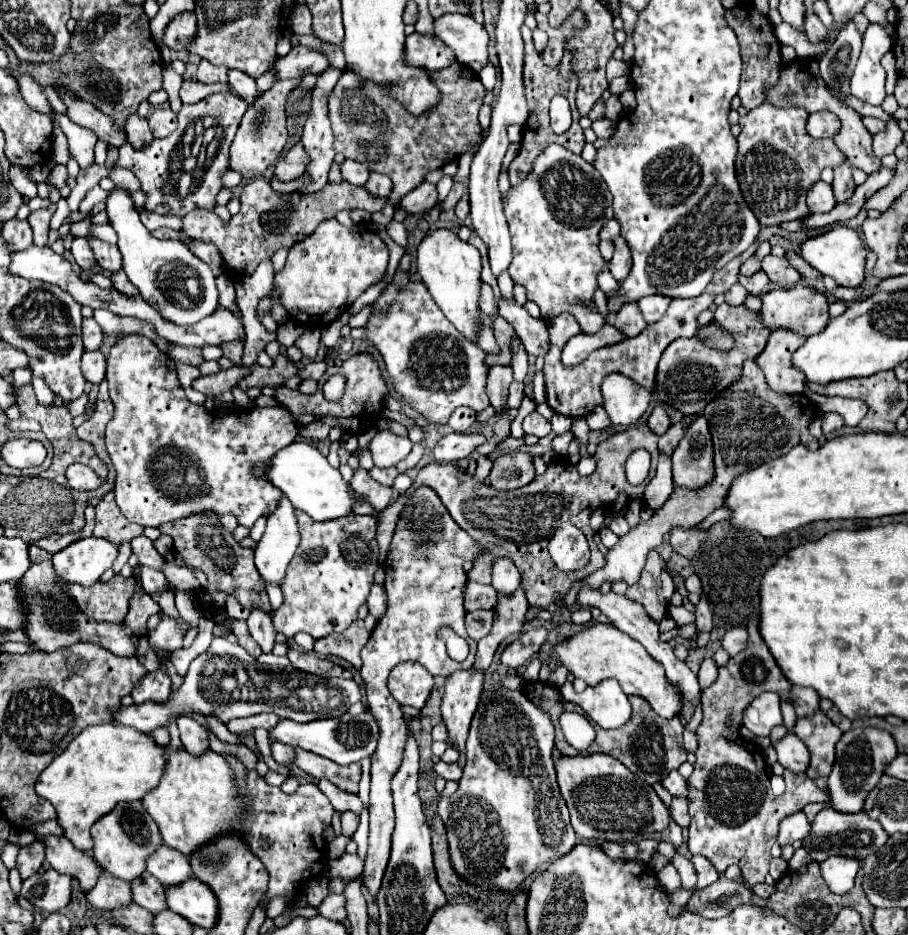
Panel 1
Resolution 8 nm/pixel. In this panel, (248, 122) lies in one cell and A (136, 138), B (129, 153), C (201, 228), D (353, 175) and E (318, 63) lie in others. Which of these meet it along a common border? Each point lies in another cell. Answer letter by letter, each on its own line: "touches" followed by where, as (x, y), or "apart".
A: apart
B: touches (234, 135)
C: touches (253, 178)
D: apart
E: touches (287, 79)

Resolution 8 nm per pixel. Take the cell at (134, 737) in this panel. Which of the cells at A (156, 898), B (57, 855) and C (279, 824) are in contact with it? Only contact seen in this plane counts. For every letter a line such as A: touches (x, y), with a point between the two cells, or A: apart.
A: apart
B: touches (74, 845)
C: touches (161, 774)

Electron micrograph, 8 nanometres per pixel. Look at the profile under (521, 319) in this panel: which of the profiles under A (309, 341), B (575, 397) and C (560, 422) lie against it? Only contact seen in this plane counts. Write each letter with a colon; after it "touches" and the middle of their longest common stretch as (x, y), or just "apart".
A: apart
B: touches (549, 339)
C: apart

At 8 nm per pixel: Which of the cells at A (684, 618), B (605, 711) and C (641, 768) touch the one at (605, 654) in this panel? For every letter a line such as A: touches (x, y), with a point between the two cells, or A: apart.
A: apart
B: touches (615, 679)
C: touches (652, 707)

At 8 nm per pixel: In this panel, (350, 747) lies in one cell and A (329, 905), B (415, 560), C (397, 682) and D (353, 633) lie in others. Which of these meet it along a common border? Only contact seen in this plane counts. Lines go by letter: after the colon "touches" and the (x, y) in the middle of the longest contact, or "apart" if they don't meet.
A: apart
B: touches (378, 731)
C: apart
D: apart

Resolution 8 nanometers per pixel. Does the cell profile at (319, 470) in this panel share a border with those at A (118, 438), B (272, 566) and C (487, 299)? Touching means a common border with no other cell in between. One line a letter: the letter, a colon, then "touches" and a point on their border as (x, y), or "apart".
A: touches (275, 486)
B: touches (290, 501)
C: apart

